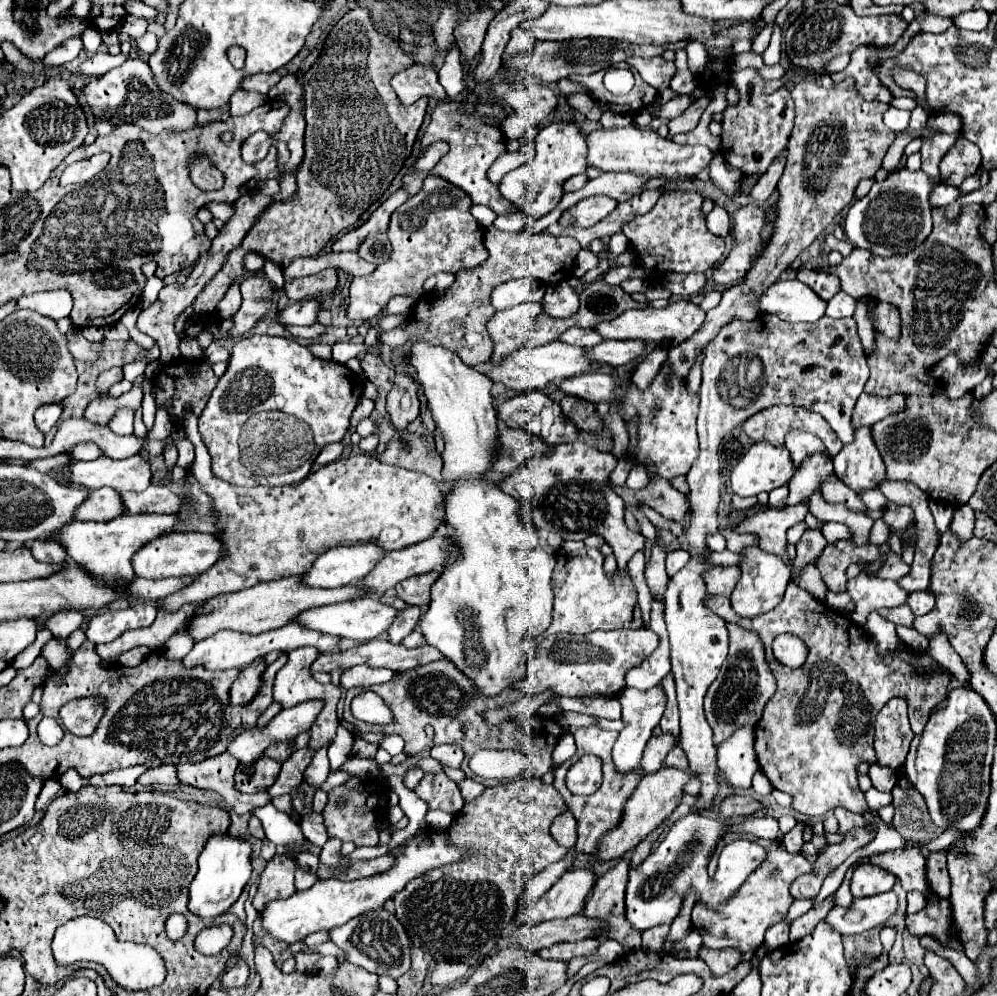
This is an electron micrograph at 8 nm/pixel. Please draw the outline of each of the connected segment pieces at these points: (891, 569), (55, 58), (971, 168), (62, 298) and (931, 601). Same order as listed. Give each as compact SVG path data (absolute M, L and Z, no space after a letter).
M889 550L887 561L883 567L873 575L881 579L897 581L897 579L907 575L909 571L910 566L906 565L902 558L899 557L896 553L892 552L892 550Z
M81 35L79 37L71 37L71 41L63 41L63 45L51 53L47 53L47 57L43 59L45 65L65 65L69 61L73 61L79 51L83 49L83 43L81 43Z
M959 139L953 149L947 151L945 159L939 165L943 183L961 185L969 175L973 175L981 167L979 147L967 139Z
M67 291L33 293L33 295L17 299L17 309L33 309L45 317L63 319L63 317L69 317L73 309L73 297Z
M931 591L911 593L911 595L907 597L907 605L909 605L909 609L913 611L913 615L919 617L919 615L925 615L925 613L929 613L929 611L933 609L933 605L935 605L935 597L933 597Z

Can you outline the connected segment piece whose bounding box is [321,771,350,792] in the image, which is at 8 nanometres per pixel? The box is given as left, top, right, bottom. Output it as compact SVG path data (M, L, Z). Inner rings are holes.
M337 771L330 773L325 783L322 785L321 790L329 792L332 788L339 786L346 782L350 776L344 771Z

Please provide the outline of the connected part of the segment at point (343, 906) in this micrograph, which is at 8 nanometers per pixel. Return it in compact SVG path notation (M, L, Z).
M433 829L417 831L415 837L399 843L389 853L395 857L395 863L391 865L391 869L377 873L375 877L343 881L343 883L335 881L335 879L317 881L307 891L299 891L287 899L277 899L277 901L267 903L267 907L263 911L263 927L279 941L285 941L285 943L301 941L309 933L331 929L335 925L343 925L357 915L363 915L367 911L383 907L389 899L395 897L395 893L399 893L415 877L419 877L431 869L463 861L473 855L473 851L451 843L449 837L445 835L445 831L433 831Z

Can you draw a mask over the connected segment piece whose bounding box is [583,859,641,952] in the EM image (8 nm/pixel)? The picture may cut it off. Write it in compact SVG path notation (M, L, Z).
M619 859L603 877L597 879L583 909L587 917L597 917L609 923L605 937L619 941L625 947L625 952L641 949L641 933L631 929L631 925L627 925L623 909L627 873L629 873L629 861Z

